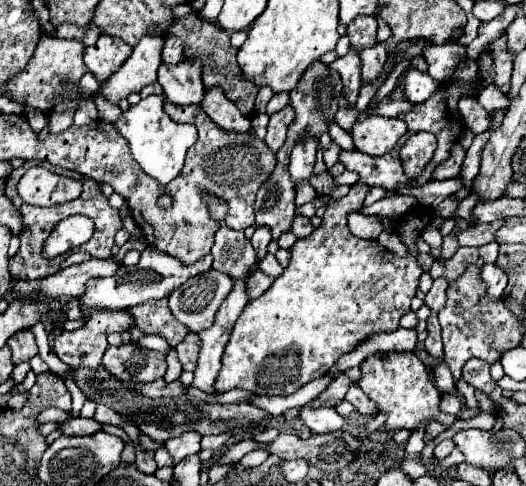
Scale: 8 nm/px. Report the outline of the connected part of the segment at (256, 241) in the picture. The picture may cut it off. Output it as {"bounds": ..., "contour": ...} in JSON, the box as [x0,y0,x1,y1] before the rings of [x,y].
{"bounds":[250,227,272,263],"contour":[[[258,227],[256,233],[252,235],[250,243],[252,243],[252,247],[258,251],[258,263],[266,257],[266,253],[268,253],[266,249],[268,249],[270,239],[272,239],[272,235],[270,235],[270,229],[266,229],[266,227]]]}

